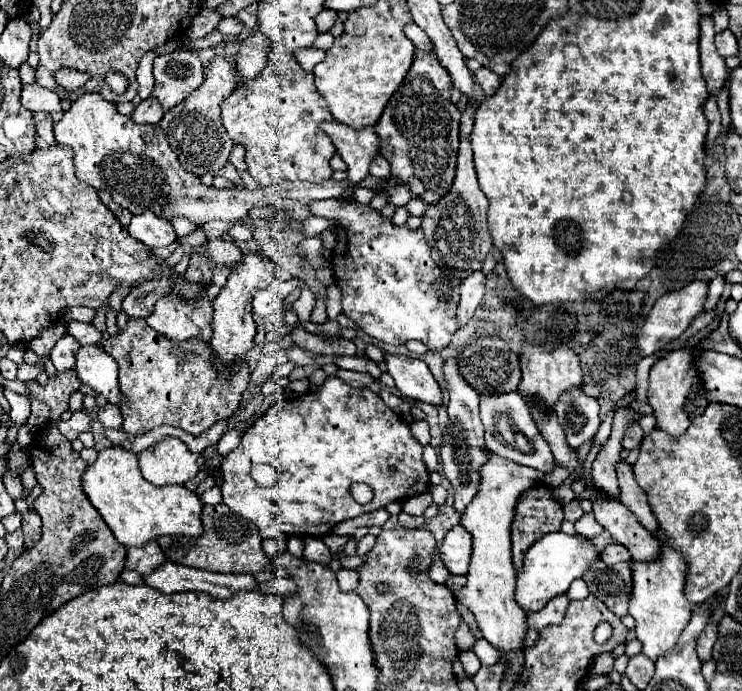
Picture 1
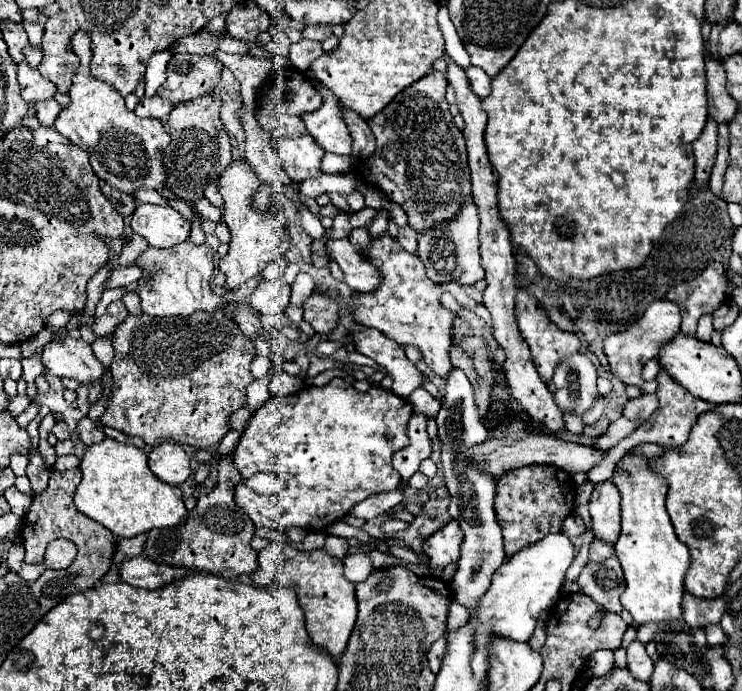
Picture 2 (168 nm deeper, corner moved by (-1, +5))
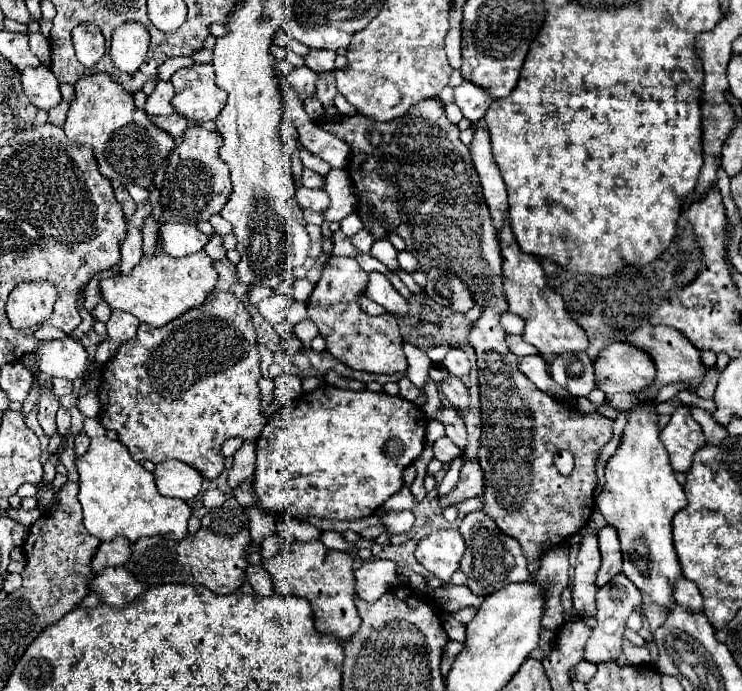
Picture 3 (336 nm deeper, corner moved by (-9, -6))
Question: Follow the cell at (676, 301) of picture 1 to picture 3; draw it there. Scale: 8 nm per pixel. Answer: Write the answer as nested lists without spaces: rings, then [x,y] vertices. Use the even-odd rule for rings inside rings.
[[[613,342],[595,362],[597,388],[605,394],[639,392],[655,382],[655,362],[629,342]]]

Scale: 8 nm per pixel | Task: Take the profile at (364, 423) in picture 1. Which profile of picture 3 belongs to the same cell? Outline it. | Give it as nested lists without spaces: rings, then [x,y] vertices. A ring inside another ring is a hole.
[[[317,388],[305,394],[299,406],[282,406],[268,419],[257,440],[257,468],[253,492],[257,508],[279,516],[289,514],[299,522],[307,518],[357,520],[371,516],[389,496],[403,488],[401,472],[421,454],[425,446],[425,416],[419,406],[385,392],[351,392],[339,388]]]

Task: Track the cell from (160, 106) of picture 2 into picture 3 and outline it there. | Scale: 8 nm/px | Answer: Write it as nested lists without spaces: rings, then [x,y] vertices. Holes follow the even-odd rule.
[[[169,114],[169,116],[149,116],[149,120],[151,120],[157,128],[169,132],[175,140],[181,140],[181,136],[183,136],[183,132],[185,132],[185,128],[187,128],[187,124],[189,124],[189,122],[187,122],[183,116],[179,116],[179,114]]]

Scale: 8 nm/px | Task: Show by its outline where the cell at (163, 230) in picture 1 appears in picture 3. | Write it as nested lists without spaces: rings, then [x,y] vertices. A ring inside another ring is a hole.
[[[165,222],[159,226],[161,250],[173,258],[183,258],[187,254],[203,250],[209,236],[201,234],[193,224],[181,222]]]

